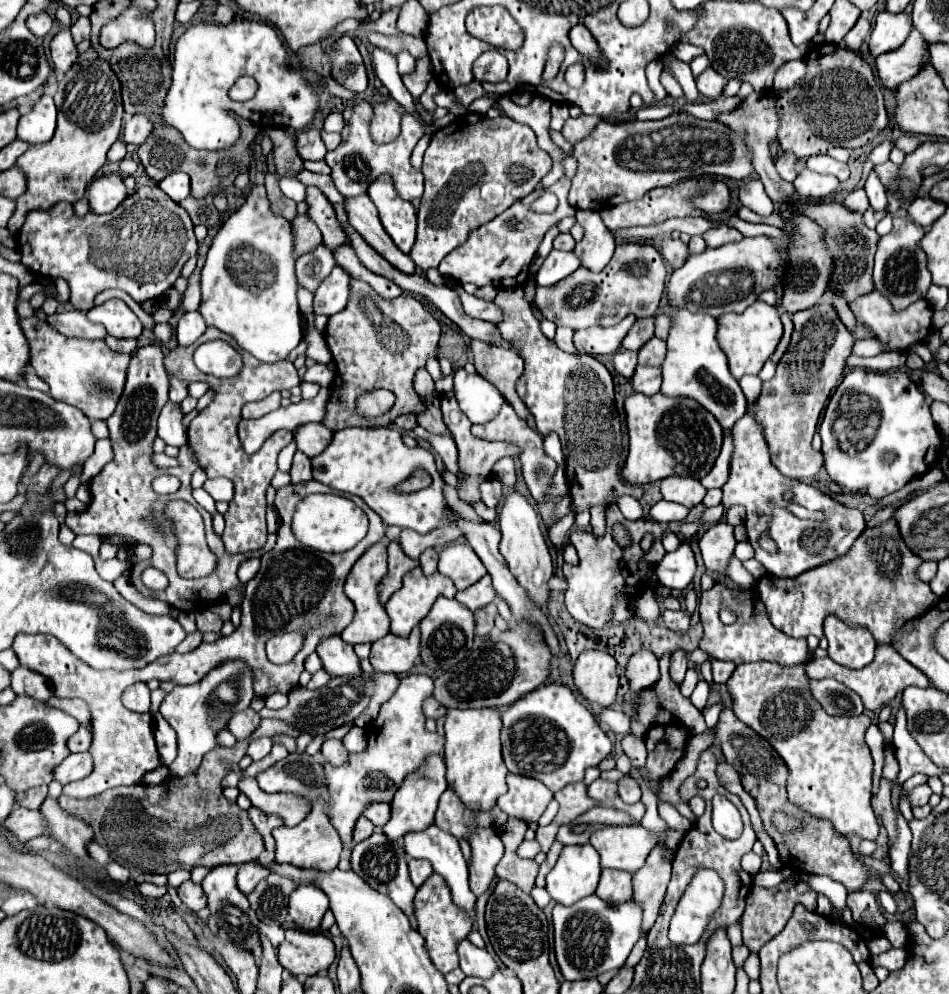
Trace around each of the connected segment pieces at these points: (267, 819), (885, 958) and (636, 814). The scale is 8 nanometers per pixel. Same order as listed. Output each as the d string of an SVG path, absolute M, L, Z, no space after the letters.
M254 806L248 810L248 814L250 814L250 820L252 820L252 824L254 824L254 828L260 832L260 836L262 836L262 840L264 840L264 848L266 848L266 852L274 852L274 838L272 838L272 830L274 828L278 828L278 826L282 826L282 820L278 818L278 816L266 816L266 814L262 814L260 810L256 810Z
M890 948L888 952L872 958L874 964L886 966L888 970L898 970L898 968L902 968L902 966L906 964L906 960L908 960L908 950L904 950L904 948Z
M618 798L618 808L624 810L624 812L628 812L636 822L640 822L642 816L644 816L644 804L634 804L634 806L630 806L630 804L624 804L624 802Z

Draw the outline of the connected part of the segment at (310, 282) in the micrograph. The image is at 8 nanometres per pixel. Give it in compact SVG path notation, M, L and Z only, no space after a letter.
M326 244L316 246L316 250L300 256L296 262L298 284L302 284L306 290L314 292L320 286L320 282L332 272L334 264L336 262L334 262L332 250L328 250Z

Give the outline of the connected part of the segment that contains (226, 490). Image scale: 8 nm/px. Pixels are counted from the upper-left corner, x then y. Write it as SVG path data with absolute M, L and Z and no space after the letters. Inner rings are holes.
M226 478L206 480L206 482L204 482L204 490L206 490L214 500L226 500L226 502L230 502L230 500L232 500L232 494L234 494L234 486L232 486L232 482L226 480Z

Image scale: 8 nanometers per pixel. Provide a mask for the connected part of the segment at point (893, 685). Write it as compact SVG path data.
M888 644L878 646L876 648L876 658L868 666L864 666L860 670L850 670L850 668L838 666L830 658L816 658L816 660L812 660L806 665L806 672L808 672L808 676L812 680L824 680L824 678L840 680L846 688L854 690L862 698L864 708L872 710L872 712L878 712L884 706L888 706L898 696L898 692L904 692L904 688L908 688L908 686L926 688L930 684L930 680L928 680L928 676L924 672L920 672L916 666L912 666L908 660L904 660L900 656L900 652L894 646L888 646Z

